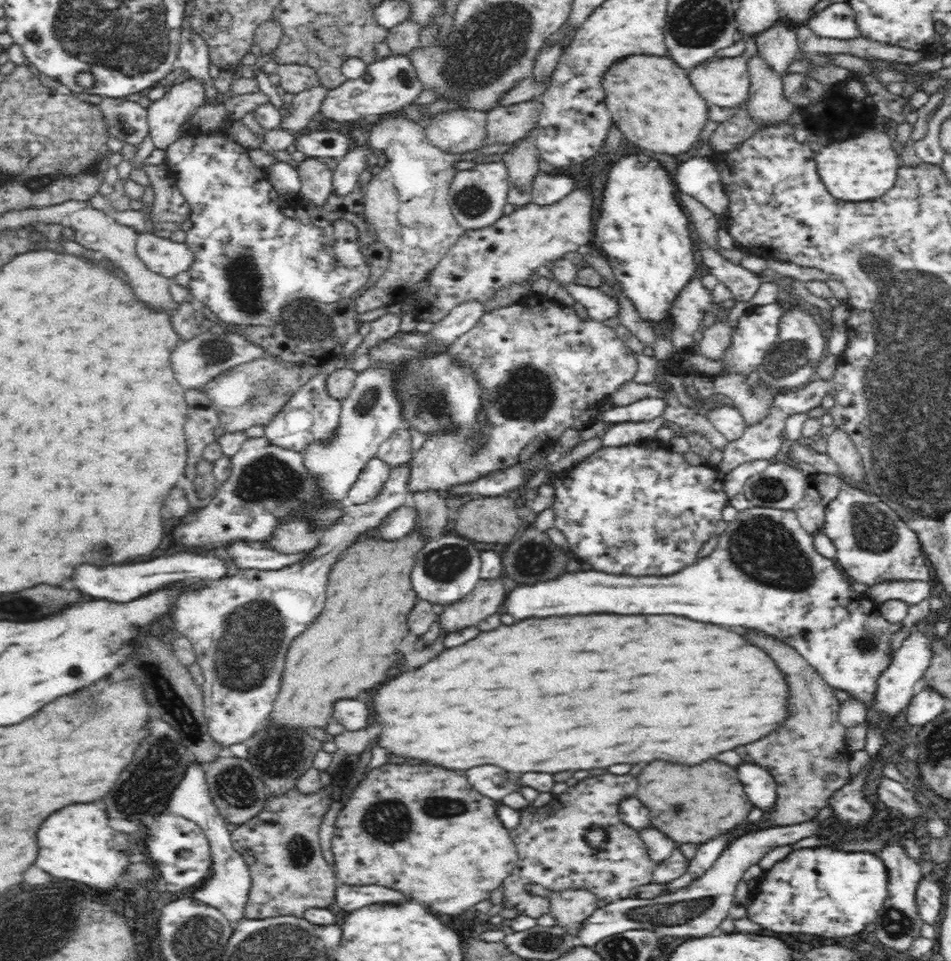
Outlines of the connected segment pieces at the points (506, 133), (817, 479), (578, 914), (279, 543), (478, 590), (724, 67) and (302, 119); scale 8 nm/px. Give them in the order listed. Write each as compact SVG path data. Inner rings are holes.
M532 99L508 106L502 104L488 113L488 117L490 118L489 138L491 142L513 144L532 136L540 128L540 120L542 120L541 101L540 99Z
M827 473L810 477L804 499L793 508L806 533L825 534L825 510L836 500L843 484L844 480Z
M576 888L558 891L550 896L551 914L561 920L561 926L575 934L574 926L588 918L598 908L597 894L590 889Z
M290 523L277 532L269 548L281 550L282 552L300 552L306 548L314 548L320 543L320 534L310 534L307 526L300 523Z
M502 578L481 579L470 595L444 607L438 621L442 632L447 634L443 641L446 648L462 646L480 634L478 628L466 628L466 626L476 626L484 618L496 614L505 595L502 583Z
M748 33L745 53L737 58L716 58L694 68L688 76L694 88L708 104L722 108L744 105L749 96L749 76L746 60L757 52L757 35Z
M317 82L305 91L295 94L291 115L284 120L284 129L296 132L304 129L311 117L321 112L322 105L332 87Z

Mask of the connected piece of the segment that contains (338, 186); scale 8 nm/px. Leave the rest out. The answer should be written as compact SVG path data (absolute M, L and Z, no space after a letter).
M370 144L350 149L342 160L338 161L336 168L333 170L333 188L340 194L348 194L354 190L358 182L358 176L368 166L370 156L374 154L374 148Z

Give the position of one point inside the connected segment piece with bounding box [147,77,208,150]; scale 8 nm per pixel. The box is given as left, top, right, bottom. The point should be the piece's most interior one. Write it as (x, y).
(167, 115)

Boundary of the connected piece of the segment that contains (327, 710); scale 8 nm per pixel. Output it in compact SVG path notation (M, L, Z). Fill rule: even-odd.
M416 531L394 544L368 539L352 545L336 562L328 574L326 608L288 647L282 686L265 722L267 730L324 728L334 720L334 704L338 700L358 698L362 692L386 682L388 670L396 662L398 642L408 632L406 614L416 604L414 592L410 592L410 556L425 541ZM358 590L362 590L362 600ZM360 644L362 656L354 656Z

